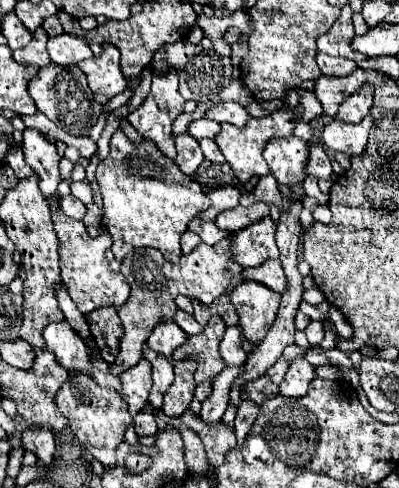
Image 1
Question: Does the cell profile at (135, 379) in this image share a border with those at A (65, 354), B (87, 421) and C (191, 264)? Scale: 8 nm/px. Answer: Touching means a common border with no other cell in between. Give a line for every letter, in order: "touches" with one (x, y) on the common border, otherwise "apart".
A: touches (120, 384)
B: touches (126, 405)
C: touches (131, 366)

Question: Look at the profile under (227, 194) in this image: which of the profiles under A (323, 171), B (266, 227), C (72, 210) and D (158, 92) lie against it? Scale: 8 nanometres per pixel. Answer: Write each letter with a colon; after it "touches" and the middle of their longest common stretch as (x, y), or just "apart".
A: apart
B: apart
C: apart
D: apart

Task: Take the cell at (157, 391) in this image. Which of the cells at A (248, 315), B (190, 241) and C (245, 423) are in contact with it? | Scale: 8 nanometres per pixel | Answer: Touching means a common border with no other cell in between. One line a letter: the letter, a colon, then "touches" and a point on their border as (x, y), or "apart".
A: apart
B: apart
C: apart

